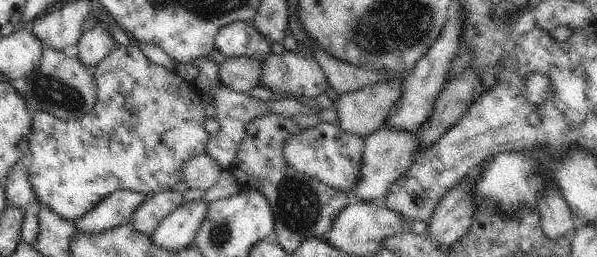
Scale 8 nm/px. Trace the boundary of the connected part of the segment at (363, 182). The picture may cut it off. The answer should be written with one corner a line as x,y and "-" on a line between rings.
383,127
364,139
360,181
353,190
363,201
383,201
391,185
405,174
414,163
414,156
420,152
420,136
416,132

